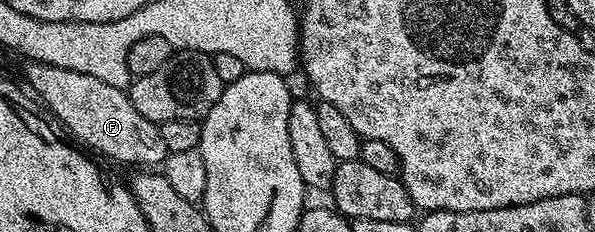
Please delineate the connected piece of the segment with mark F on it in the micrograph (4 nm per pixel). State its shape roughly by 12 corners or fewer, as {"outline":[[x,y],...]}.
{"outline":[[32,61],[28,90],[82,148],[164,164],[160,126],[122,88]]}

